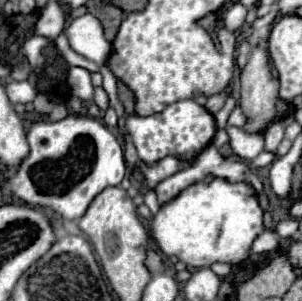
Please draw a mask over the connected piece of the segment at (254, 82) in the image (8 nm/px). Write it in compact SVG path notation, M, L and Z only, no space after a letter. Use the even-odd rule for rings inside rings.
M266 44L252 48L240 76L240 106L248 118L246 132L262 132L276 118L278 80L272 76Z

